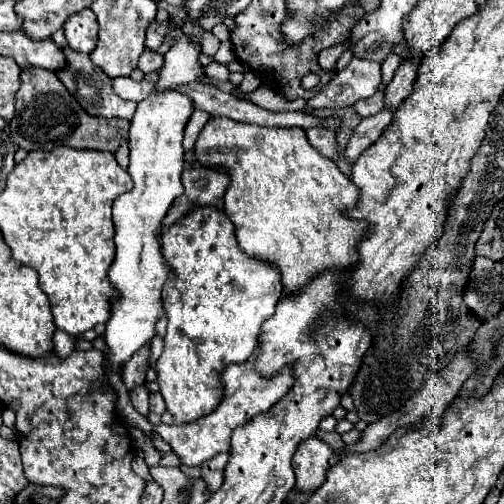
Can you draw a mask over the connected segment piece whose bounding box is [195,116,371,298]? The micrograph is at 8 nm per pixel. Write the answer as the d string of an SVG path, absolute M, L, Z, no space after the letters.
M215 116L201 130L195 156L203 166L223 166L229 170L231 184L225 194L225 214L235 224L237 242L243 252L279 270L283 298L295 298L325 270L339 270L341 276L353 272L359 262L357 246L371 232L365 220L349 218L349 210L359 204L359 188L333 160L321 156L307 142L303 128L269 128Z

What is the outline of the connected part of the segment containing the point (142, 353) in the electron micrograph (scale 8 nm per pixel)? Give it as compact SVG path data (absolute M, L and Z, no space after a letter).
M145 344L141 350L137 350L119 370L121 380L127 390L133 390L135 386L145 384L145 372L149 370L149 356L151 356L151 346Z

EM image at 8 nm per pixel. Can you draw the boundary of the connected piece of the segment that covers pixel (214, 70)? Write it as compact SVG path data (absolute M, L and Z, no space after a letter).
M213 62L209 66L204 67L205 73L209 78L215 78L219 82L227 82L229 80L229 70L225 64L219 64L219 62Z

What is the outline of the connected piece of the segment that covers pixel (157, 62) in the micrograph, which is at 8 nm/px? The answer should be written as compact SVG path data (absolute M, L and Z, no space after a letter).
M145 50L139 58L139 68L147 74L147 72L155 72L163 66L163 54L159 52L151 52L151 50Z

